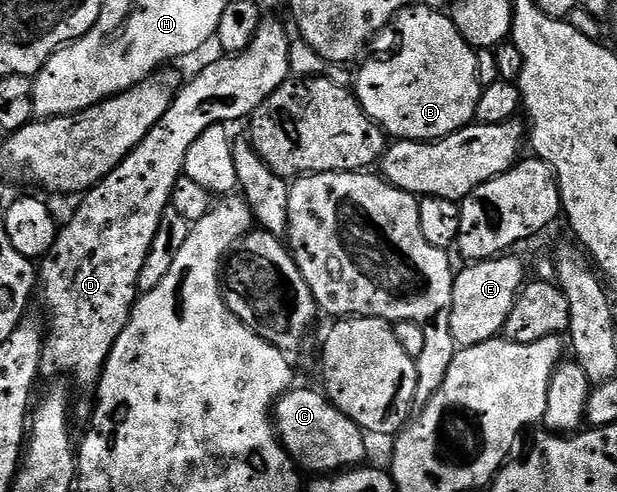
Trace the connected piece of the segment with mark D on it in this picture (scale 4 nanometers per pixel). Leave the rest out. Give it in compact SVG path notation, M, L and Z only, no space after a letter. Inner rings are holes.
M262 21L259 32L255 34L255 40L241 54L230 54L221 57L217 63L211 64L209 68L203 68L202 71L196 72L193 79L186 81L181 89L173 96L173 103L167 108L167 112L159 120L159 124L155 124L155 128L151 128L151 132L147 132L147 136L137 147L127 155L107 177L98 182L84 195L85 198L77 206L77 211L69 218L69 223L62 225L57 231L57 239L51 248L51 252L40 259L39 262L39 298L45 301L45 306L49 309L49 314L53 317L53 323L47 326L45 335L45 347L41 353L41 374L44 377L53 378L56 374L70 374L75 381L81 386L96 387L101 380L101 374L105 371L105 365L109 359L111 348L115 344L115 340L119 340L119 336L123 332L123 328L127 328L129 323L129 313L133 310L133 303L139 297L137 285L139 284L139 272L143 272L143 264L147 260L147 252L151 252L151 244L155 240L155 232L159 232L159 220L163 220L163 212L170 209L173 201L173 189L175 184L185 173L185 161L187 160L187 152L191 148L191 144L195 144L195 140L199 140L199 136L203 136L203 132L207 132L207 128L212 126L225 126L229 122L237 122L248 119L261 105L268 100L274 92L280 88L283 83L290 81L289 74L289 38L283 32L281 26L277 22Z

